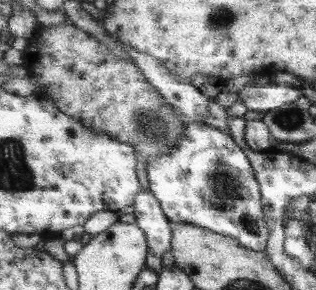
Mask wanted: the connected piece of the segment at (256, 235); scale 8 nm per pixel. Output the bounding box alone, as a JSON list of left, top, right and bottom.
[147,122,270,253]

